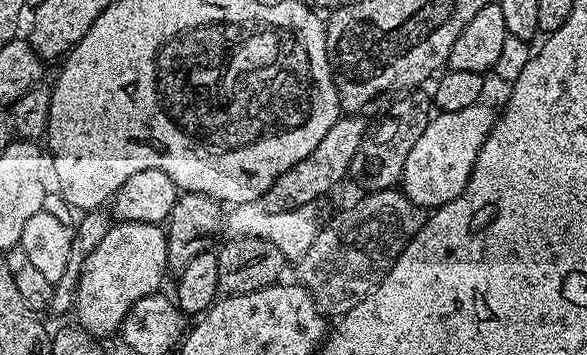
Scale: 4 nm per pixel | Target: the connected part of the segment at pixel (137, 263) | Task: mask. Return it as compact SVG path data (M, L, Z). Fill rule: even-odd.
M131 221L111 224L104 239L84 259L83 270L80 271L72 308L73 315L78 316L77 328L83 329L94 339L103 339L102 337L108 336L109 333L117 334L122 328L122 320L126 318L126 312L140 299L157 293L163 288L162 276L165 273L168 273L168 262L166 260L166 231L162 225L132 223Z

